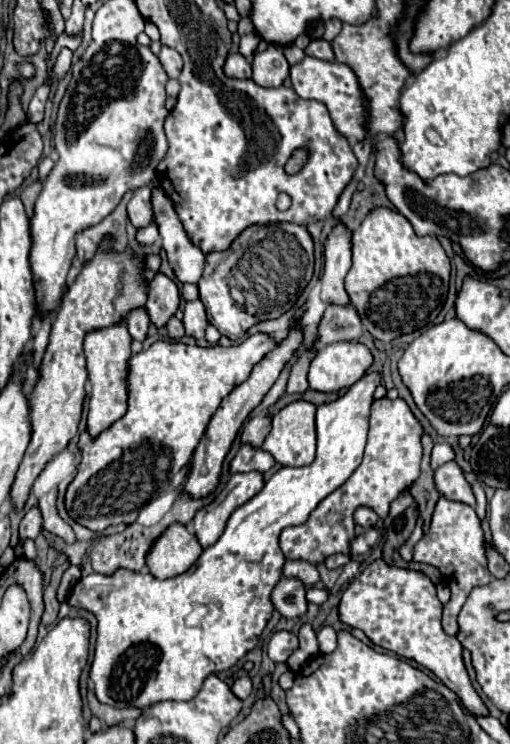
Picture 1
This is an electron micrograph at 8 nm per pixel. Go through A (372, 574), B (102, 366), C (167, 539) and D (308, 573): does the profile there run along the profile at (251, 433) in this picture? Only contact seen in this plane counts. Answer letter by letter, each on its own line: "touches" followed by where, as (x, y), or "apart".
A: apart
B: apart
C: apart
D: apart

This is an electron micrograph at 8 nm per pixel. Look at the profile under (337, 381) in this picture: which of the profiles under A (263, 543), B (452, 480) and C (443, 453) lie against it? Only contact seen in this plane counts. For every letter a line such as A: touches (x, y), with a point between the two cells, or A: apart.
A: touches (354, 382)
B: apart
C: apart

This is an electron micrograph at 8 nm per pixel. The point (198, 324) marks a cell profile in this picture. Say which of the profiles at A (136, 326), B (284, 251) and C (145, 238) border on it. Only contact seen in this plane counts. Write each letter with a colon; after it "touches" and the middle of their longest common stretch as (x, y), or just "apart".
A: apart
B: touches (204, 309)
C: apart

